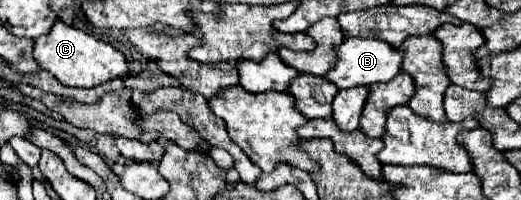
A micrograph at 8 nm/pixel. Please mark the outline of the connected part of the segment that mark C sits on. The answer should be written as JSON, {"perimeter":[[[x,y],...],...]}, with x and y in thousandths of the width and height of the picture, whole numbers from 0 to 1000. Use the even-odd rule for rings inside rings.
{"perimeter":[[[107,115],[100,155],[65,215],[65,295],[69,315],[100,365],[119,425],[127,435],[188,435],[211,395],[238,385],[246,365],[246,315],[234,255],[219,245],[215,225],[203,225],[200,205],[188,205],[173,175],[165,175],[154,145],[131,135],[123,115]]]}

